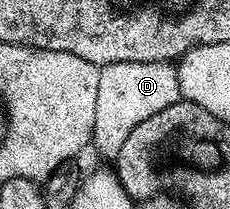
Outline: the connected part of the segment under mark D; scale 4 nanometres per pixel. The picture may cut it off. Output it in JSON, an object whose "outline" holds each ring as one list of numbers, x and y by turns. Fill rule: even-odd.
{"outline":[[108,63,99,67,97,109,94,112,93,145,114,158,139,123,181,99,177,70,173,63]]}

